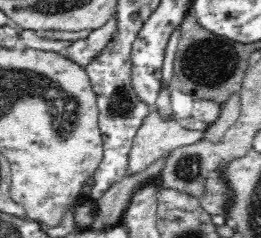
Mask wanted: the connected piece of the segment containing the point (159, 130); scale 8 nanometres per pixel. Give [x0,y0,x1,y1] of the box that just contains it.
[127,110,205,176]

